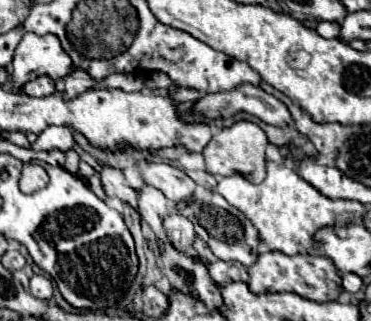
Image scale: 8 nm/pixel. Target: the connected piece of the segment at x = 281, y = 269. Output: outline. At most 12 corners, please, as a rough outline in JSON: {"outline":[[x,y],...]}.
{"outline":[[260,254],[248,268],[254,294],[294,292],[336,300],[326,256]]}

